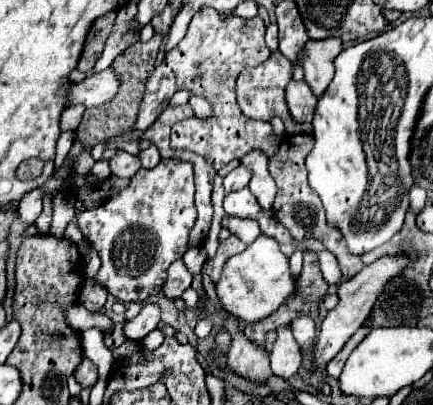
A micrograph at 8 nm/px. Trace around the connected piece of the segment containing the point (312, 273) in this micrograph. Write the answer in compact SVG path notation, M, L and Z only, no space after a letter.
M304 252L304 268L302 268L302 274L298 280L298 288L300 288L298 294L288 304L284 304L284 308L280 308L280 312L274 312L272 316L268 316L268 320L248 324L246 336L250 340L262 342L262 338L268 330L276 330L278 326L290 324L298 316L318 318L318 306L326 296L328 284L322 278L316 252Z

